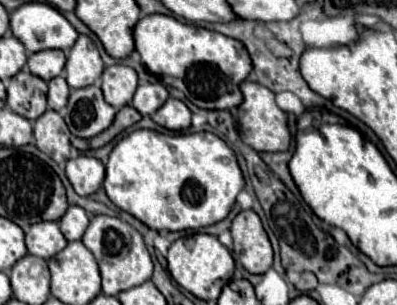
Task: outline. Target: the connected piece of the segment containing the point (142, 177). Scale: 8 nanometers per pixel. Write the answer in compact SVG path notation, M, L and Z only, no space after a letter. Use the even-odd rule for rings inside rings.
M139 129L125 135L111 151L107 161L107 177L103 189L107 197L123 211L131 213L135 219L145 223L155 231L185 231L185 229L201 229L213 223L223 221L237 193L243 189L243 173L239 169L237 157L233 149L227 147L223 139L213 133L177 133L165 135L149 129Z

